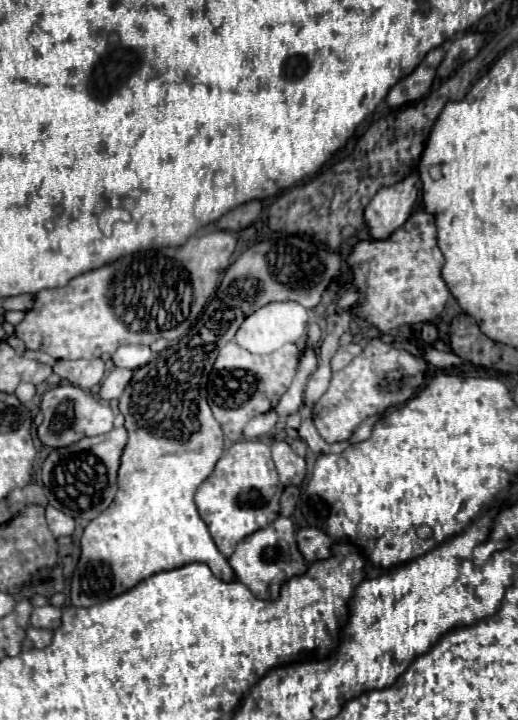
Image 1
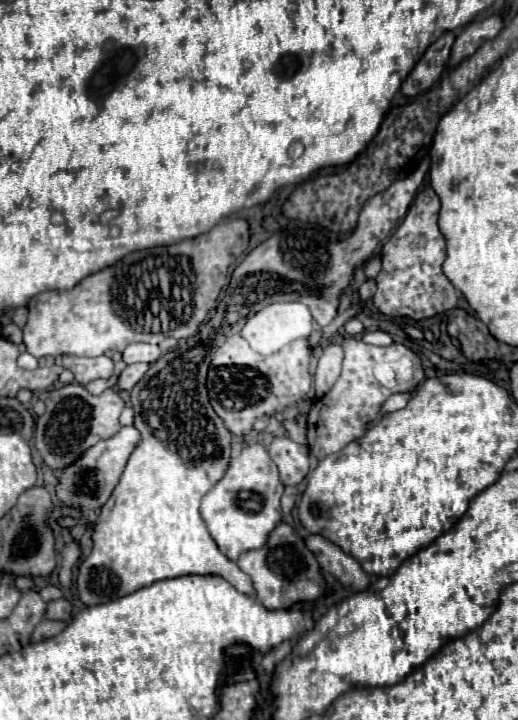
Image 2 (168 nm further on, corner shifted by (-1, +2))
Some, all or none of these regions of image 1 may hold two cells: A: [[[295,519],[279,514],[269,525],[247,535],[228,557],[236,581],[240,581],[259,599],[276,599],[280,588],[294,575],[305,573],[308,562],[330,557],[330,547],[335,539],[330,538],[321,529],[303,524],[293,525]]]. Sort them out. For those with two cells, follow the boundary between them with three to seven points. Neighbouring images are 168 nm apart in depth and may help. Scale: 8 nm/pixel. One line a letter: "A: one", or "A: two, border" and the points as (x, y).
A: two, border (297, 526), (295, 530), (296, 545), (300, 554), (308, 561)

